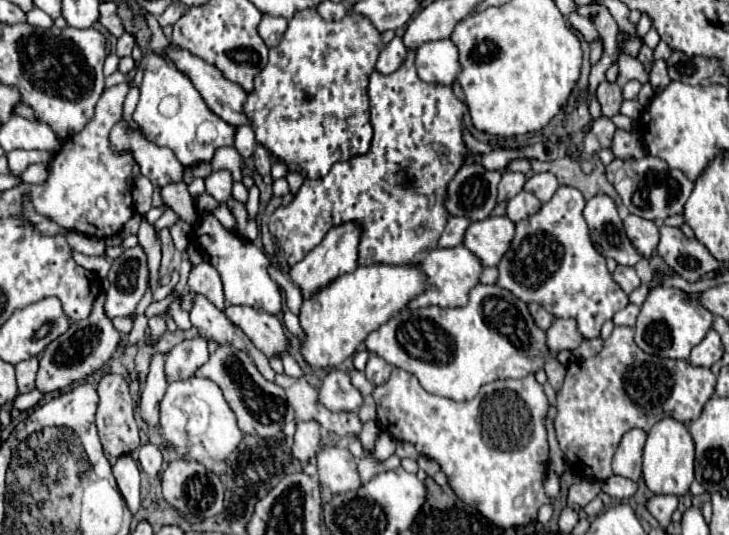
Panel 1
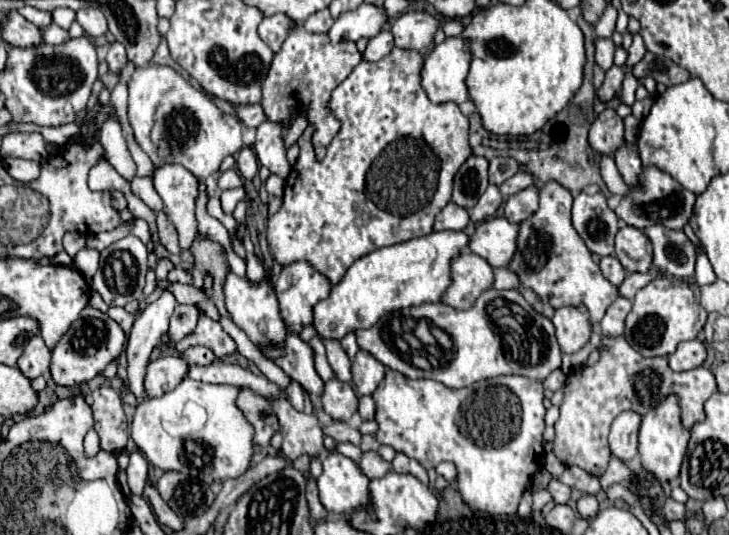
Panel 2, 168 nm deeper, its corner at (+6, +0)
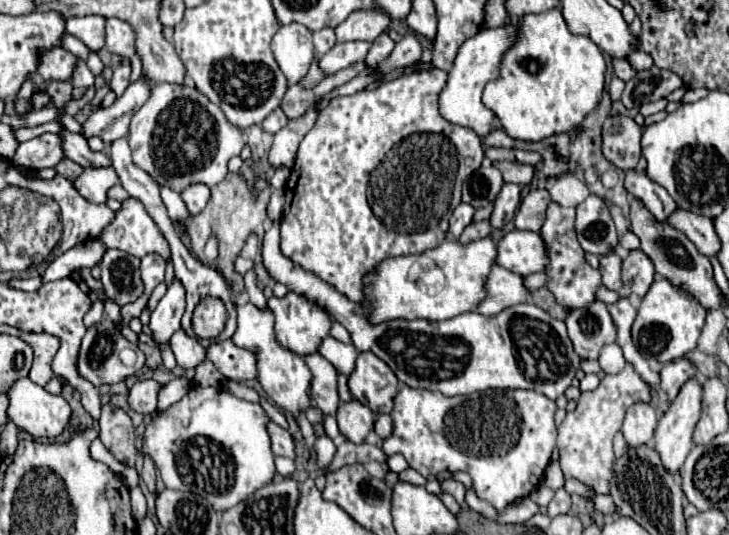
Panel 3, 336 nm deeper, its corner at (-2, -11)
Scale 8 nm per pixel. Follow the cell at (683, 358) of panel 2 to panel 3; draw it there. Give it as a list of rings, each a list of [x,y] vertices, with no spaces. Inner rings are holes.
[[[685,359],[671,361],[671,363],[663,365],[663,369],[661,369],[661,389],[667,393],[669,399],[675,399],[677,391],[685,383],[685,379],[689,379],[693,375],[695,375],[695,369],[689,361],[685,361]]]

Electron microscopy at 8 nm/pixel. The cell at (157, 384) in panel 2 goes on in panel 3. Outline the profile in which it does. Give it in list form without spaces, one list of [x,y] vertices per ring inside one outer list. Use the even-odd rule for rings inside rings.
[[[145,379],[145,381],[137,381],[127,395],[127,403],[131,407],[131,411],[141,413],[141,415],[153,415],[157,413],[157,393],[159,393],[159,383]]]

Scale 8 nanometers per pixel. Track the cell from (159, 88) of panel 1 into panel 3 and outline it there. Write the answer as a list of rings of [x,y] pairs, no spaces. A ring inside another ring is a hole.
[[[155,85],[149,101],[133,115],[129,125],[133,163],[149,173],[161,187],[177,193],[193,183],[217,185],[229,173],[227,161],[239,155],[243,145],[241,131],[225,119],[223,111],[195,87],[187,89],[185,85]]]

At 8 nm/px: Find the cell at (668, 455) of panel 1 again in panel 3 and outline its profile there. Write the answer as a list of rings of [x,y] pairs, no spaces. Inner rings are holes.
[[[695,377],[687,379],[685,385],[681,387],[679,395],[669,405],[669,411],[659,419],[659,425],[655,429],[655,447],[657,447],[659,455],[661,455],[661,461],[665,463],[665,467],[671,473],[677,473],[683,467],[685,457],[695,447],[691,435],[693,435],[693,429],[695,429],[695,425],[699,421],[699,415],[701,415],[701,393],[703,393],[701,383]]]

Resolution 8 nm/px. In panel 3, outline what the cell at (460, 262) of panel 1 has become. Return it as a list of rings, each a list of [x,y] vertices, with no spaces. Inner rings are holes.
[[[499,265],[491,269],[491,275],[487,277],[487,299],[477,307],[481,315],[493,317],[501,313],[507,307],[525,303],[531,295],[531,291],[525,287],[525,277],[511,273]]]

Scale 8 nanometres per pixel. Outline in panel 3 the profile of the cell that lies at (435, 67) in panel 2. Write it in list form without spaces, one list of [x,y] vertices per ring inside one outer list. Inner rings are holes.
[[[517,17],[517,21],[515,23],[511,21],[509,25],[501,25],[495,29],[481,29],[475,37],[467,39],[461,45],[457,59],[453,63],[453,69],[449,71],[447,85],[439,95],[441,115],[451,123],[457,123],[461,127],[475,131],[481,139],[493,131],[493,119],[495,119],[495,113],[481,103],[483,87],[487,85],[487,81],[499,79],[501,59],[515,45],[515,41],[519,37],[519,25],[521,25],[521,17]]]

